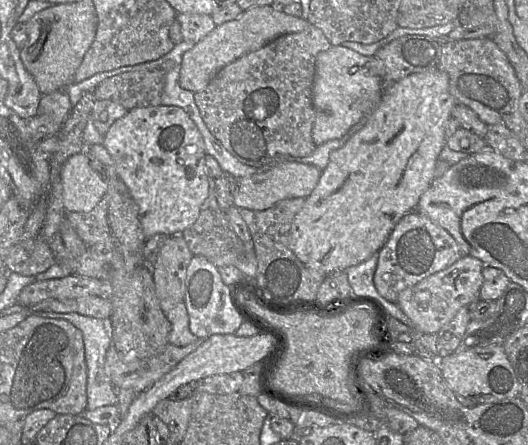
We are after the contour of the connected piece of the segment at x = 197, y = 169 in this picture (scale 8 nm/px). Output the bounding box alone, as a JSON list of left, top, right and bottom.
[102,105,210,239]

